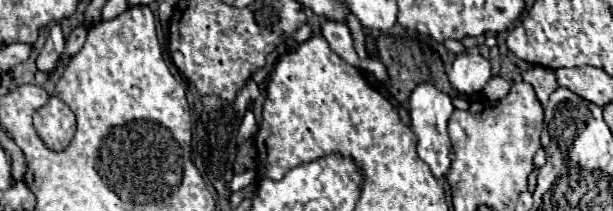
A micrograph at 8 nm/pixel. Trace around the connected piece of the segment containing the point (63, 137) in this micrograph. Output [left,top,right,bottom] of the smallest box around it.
[34,98,76,152]

